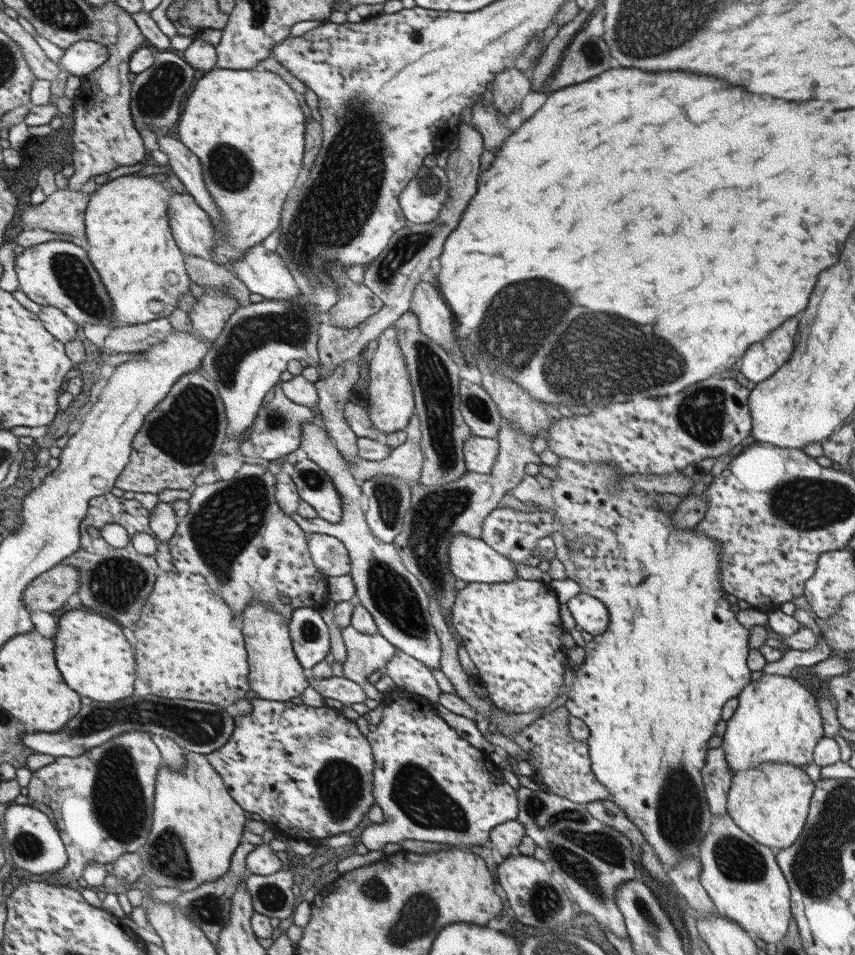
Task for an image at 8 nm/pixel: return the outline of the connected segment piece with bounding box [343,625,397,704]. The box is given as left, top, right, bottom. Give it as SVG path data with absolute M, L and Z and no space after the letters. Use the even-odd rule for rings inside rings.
M351 625L344 628L344 640L348 646L349 659L343 662L343 677L358 683L368 697L383 704L386 696L369 683L369 675L384 668L394 658L397 649L380 633L362 634Z

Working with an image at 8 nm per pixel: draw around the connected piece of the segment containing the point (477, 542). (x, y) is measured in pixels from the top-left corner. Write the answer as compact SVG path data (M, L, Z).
M457 534L449 544L450 570L458 580L472 583L501 583L517 576L516 562L508 560L481 538Z

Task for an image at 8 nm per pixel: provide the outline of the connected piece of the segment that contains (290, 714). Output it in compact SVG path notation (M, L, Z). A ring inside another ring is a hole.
M258 696L252 697L251 702L251 713L235 713L237 729L232 740L208 756L222 773L234 798L255 817L265 820L271 830L289 837L323 839L354 830L368 808L374 806L372 780L376 758L372 758L373 748L367 736L362 736L356 724L340 709L271 701Z

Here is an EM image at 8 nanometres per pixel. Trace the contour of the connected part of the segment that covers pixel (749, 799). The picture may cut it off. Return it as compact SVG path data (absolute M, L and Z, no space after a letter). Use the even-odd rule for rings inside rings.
M762 763L762 765L755 766L754 768L749 768L748 770L743 770L742 772L734 772L733 777L731 778L731 787L728 795L728 814L730 818L733 819L735 823L743 831L748 833L753 839L756 839L759 843L762 843L764 846L769 846L772 850L774 850L774 854L778 854L779 850L783 848L790 848L796 842L798 836L802 832L804 825L806 824L806 819L808 818L810 801L814 792L814 784L812 784L812 780L806 774L806 771L802 767L794 766L788 763Z

